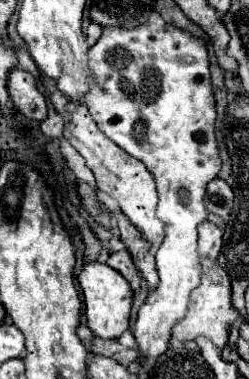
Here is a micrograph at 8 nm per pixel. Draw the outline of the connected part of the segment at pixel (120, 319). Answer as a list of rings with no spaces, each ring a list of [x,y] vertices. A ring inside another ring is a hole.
[[[87,263],[77,277],[85,295],[85,315],[89,329],[101,339],[119,339],[129,329],[129,313],[133,305],[133,289],[127,279],[105,263]]]

